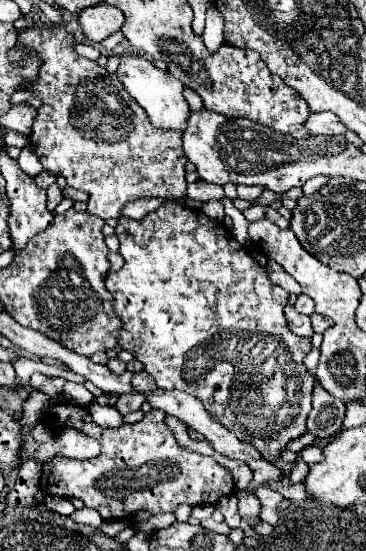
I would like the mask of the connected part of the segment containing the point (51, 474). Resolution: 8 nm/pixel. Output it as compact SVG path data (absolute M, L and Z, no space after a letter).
M63 405L53 411L57 423L73 425L75 429L101 441L101 455L93 459L55 457L43 465L41 489L49 495L65 499L77 497L87 507L97 509L103 519L125 519L141 509L153 515L175 511L179 503L213 505L221 497L233 493L231 471L219 465L213 457L181 447L175 435L163 423L165 413L151 409L139 423L125 423L119 429L101 429L91 421L83 407Z

